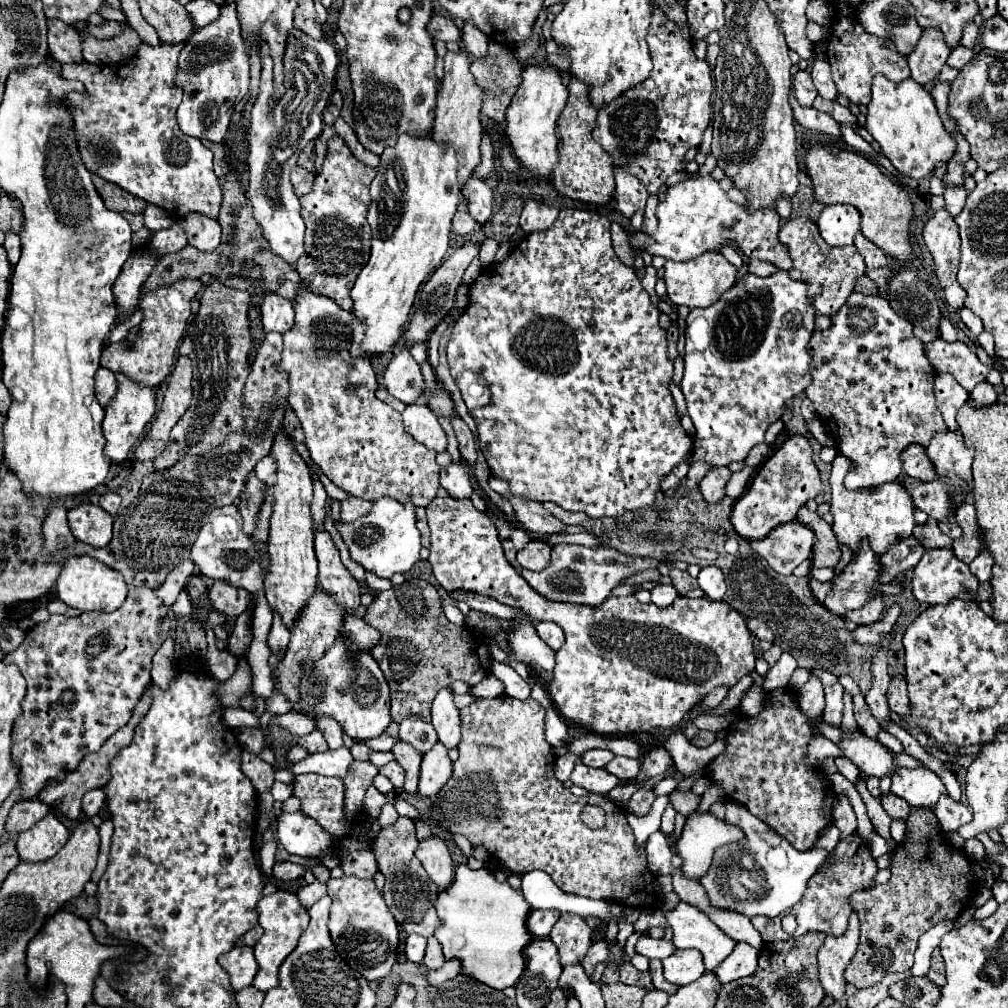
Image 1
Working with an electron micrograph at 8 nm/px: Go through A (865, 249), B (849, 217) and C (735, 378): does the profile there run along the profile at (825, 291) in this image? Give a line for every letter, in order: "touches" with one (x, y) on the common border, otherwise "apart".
A: touches (861, 255)
B: touches (826, 241)
C: touches (807, 287)

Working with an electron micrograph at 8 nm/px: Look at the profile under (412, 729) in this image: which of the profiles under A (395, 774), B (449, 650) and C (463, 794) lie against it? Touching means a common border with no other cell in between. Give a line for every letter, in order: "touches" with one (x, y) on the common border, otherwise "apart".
A: apart
B: touches (416, 718)
C: apart

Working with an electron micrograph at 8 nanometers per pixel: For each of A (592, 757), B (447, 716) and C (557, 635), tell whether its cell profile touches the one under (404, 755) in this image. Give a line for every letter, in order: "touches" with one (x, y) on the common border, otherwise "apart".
A: apart
B: apart
C: apart

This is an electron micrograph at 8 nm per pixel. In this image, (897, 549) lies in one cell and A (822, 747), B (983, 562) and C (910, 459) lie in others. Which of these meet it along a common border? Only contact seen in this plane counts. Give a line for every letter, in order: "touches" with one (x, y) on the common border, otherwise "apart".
A: apart
B: apart
C: apart

